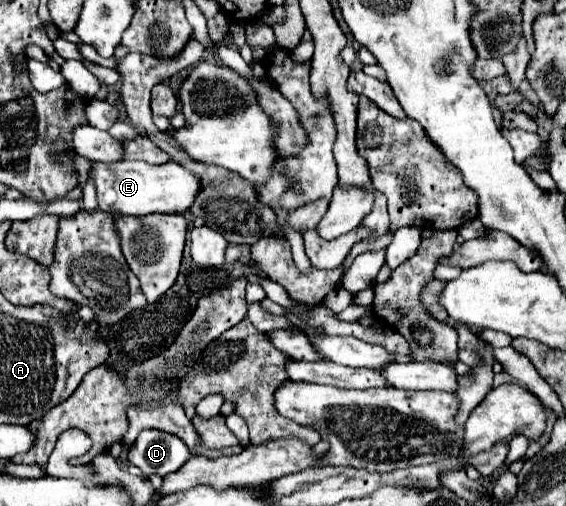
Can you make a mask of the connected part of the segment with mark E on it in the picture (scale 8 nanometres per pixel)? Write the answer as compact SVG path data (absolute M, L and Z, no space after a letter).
M89 162L89 178L97 190L97 208L101 212L145 216L155 212L185 212L199 192L199 178L187 172L177 162L147 164L147 162Z

